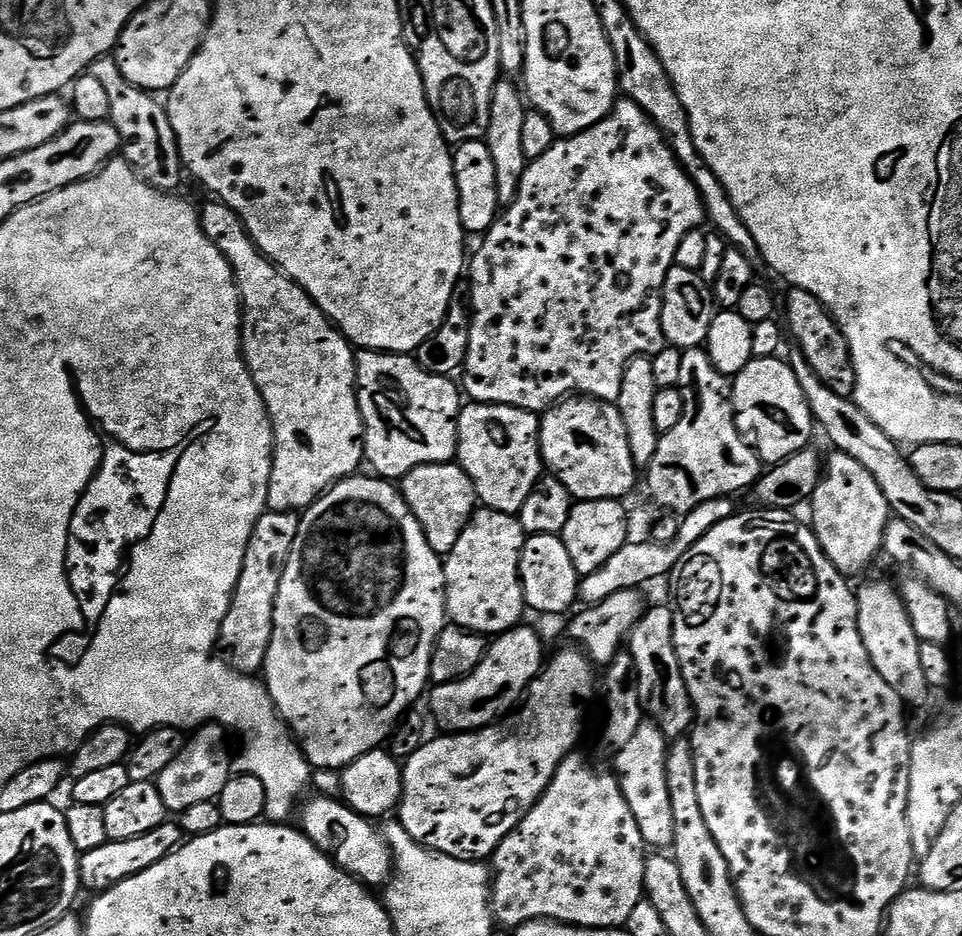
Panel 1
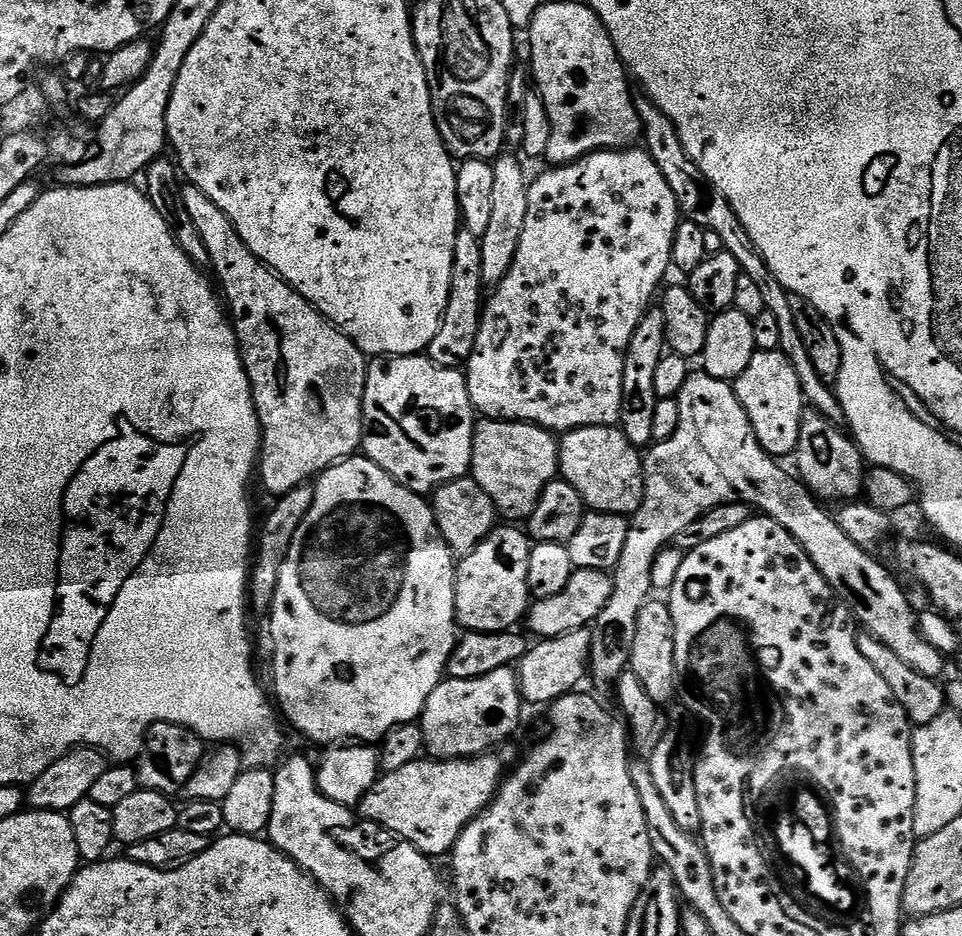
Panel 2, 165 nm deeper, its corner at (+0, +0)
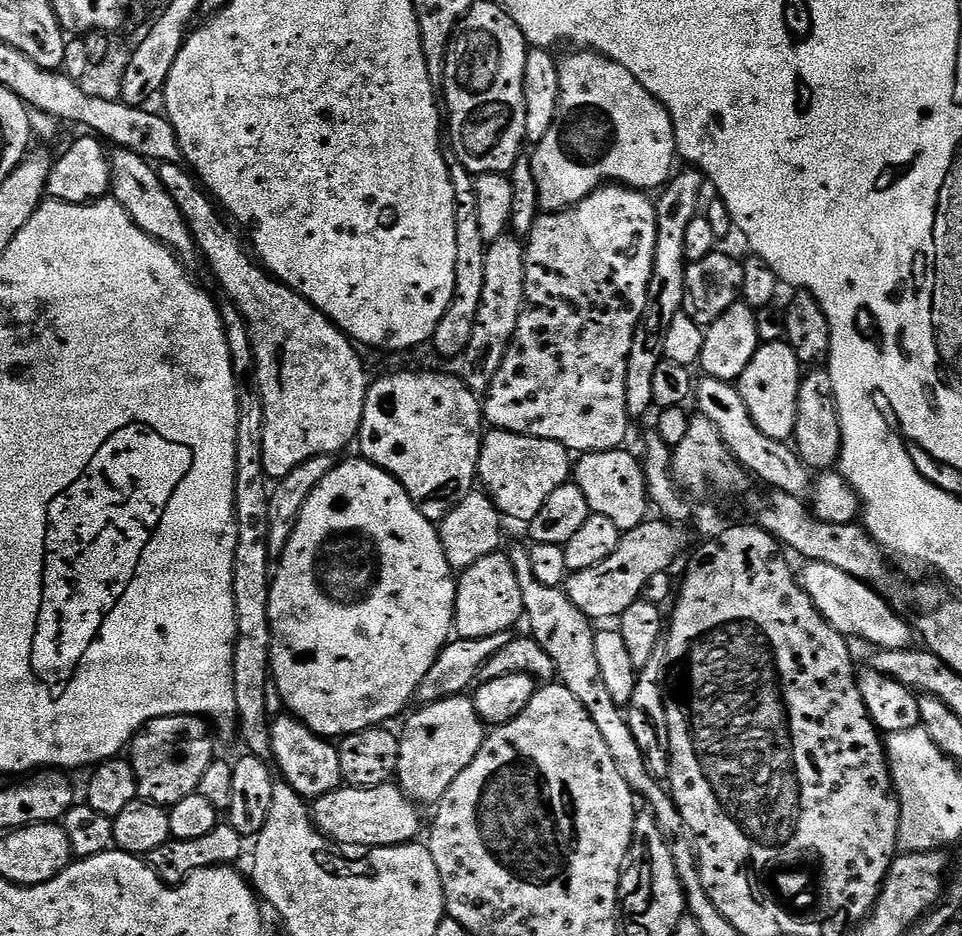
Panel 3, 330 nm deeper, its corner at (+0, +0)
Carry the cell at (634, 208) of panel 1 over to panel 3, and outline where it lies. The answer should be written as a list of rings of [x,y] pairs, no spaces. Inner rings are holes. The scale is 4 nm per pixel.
[[[609,184],[603,188],[595,188],[589,196],[582,198],[582,202],[574,206],[564,208],[560,212],[544,212],[536,217],[532,233],[526,238],[524,249],[526,270],[524,313],[518,318],[518,330],[514,330],[514,338],[510,342],[506,358],[498,374],[494,374],[494,382],[490,382],[490,390],[482,400],[484,419],[492,428],[558,442],[572,454],[609,452],[625,443],[623,440],[628,436],[628,423],[630,423],[626,410],[626,370],[630,362],[630,346],[634,342],[636,327],[646,310],[646,298],[654,270],[654,250],[658,238],[656,206],[653,197],[648,196],[651,195],[639,188]]]

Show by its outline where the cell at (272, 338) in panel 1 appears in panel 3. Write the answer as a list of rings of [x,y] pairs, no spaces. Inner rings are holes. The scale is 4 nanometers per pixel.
[[[160,164],[158,171],[162,186],[166,186],[166,194],[174,198],[178,210],[182,210],[182,218],[186,218],[203,263],[206,268],[208,264],[213,278],[220,283],[219,291],[231,298],[234,306],[238,306],[242,318],[248,323],[248,333],[256,359],[256,387],[260,389],[266,410],[262,458],[269,481],[281,480],[286,474],[290,474],[290,470],[294,470],[294,466],[302,466],[306,458],[314,458],[318,454],[340,454],[351,440],[353,443],[360,435],[360,423],[370,383],[370,375],[368,376],[359,354],[356,353],[357,345],[309,300],[299,296],[288,285],[280,283],[251,255],[248,257],[244,253],[239,238],[220,221],[221,213],[213,197],[201,187],[195,175],[184,164]]]

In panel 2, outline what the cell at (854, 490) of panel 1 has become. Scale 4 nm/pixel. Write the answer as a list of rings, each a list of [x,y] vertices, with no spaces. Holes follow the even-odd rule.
[[[813,411],[805,415],[804,421],[800,424],[795,460],[795,471],[804,487],[821,501],[852,502],[861,495],[866,461],[851,435],[841,425],[832,423],[825,416],[819,416]]]

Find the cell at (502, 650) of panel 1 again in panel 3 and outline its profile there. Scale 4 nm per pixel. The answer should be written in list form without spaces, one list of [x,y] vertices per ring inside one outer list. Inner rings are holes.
[[[464,694],[425,703],[418,708],[409,718],[404,732],[399,733],[400,753],[394,776],[411,800],[421,806],[435,806],[446,790],[450,790],[454,778],[474,762],[478,750],[484,745],[486,725],[478,714],[475,699]]]

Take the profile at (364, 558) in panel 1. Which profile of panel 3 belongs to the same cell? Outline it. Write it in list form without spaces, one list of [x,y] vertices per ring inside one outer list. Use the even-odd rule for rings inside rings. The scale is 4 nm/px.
[[[355,458],[356,460],[348,460],[337,463],[334,470],[330,470],[330,474],[326,474],[326,478],[322,478],[322,482],[318,482],[318,490],[314,490],[310,494],[310,498],[306,498],[306,506],[302,506],[302,514],[298,518],[298,522],[294,526],[294,534],[290,538],[290,542],[286,546],[284,553],[278,557],[278,567],[275,569],[272,577],[272,589],[270,590],[270,626],[272,627],[272,659],[270,661],[270,676],[274,681],[274,688],[280,691],[280,696],[284,699],[284,704],[289,713],[295,716],[297,720],[301,720],[310,731],[315,732],[317,736],[325,738],[347,738],[361,732],[367,728],[379,728],[387,725],[388,720],[392,720],[411,700],[417,695],[420,683],[429,673],[431,666],[434,665],[440,651],[450,640],[454,632],[452,619],[454,618],[454,610],[456,609],[456,581],[454,570],[450,566],[450,562],[446,562],[446,554],[442,550],[442,542],[440,541],[440,533],[437,525],[433,521],[427,520],[419,510],[416,509],[416,504],[406,494],[406,490],[401,484],[395,480],[388,472],[383,472],[376,464],[371,464],[363,458]]]

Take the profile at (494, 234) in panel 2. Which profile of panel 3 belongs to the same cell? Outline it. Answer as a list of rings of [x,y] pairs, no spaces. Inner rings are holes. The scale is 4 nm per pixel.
[[[515,234],[499,236],[493,244],[488,245],[486,254],[486,278],[482,285],[482,302],[478,306],[478,318],[474,318],[474,334],[470,334],[470,346],[455,361],[455,371],[475,396],[483,397],[490,390],[490,382],[494,382],[494,374],[502,366],[508,353],[510,342],[514,338],[514,330],[518,330],[518,318],[524,313],[524,283],[526,270],[524,269],[524,249],[521,237]]]

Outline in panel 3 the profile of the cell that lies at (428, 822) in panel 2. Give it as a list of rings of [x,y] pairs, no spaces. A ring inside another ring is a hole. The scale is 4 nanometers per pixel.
[[[396,782],[375,784],[373,788],[341,786],[330,794],[315,797],[310,807],[317,828],[325,836],[345,846],[353,844],[361,850],[385,848],[410,844],[419,837],[416,835],[420,832],[421,805],[411,800]]]

